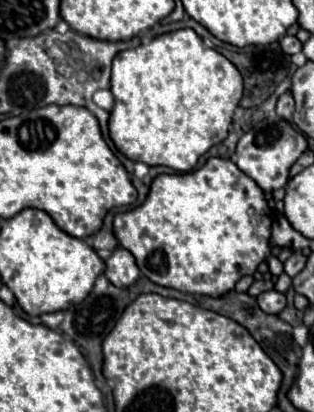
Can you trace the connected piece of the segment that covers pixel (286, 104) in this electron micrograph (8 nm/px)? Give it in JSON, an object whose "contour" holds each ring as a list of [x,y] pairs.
{"contour":[[[286,91],[284,95],[280,95],[278,105],[276,105],[276,113],[278,113],[282,119],[286,119],[286,121],[292,119],[292,113],[294,113],[294,97],[292,97],[290,91]]]}

